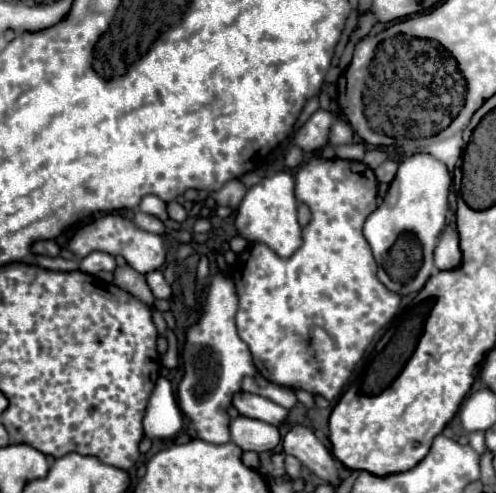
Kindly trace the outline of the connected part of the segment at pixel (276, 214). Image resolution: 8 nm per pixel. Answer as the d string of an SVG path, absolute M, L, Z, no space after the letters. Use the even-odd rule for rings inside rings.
M276 172L263 178L259 184L251 186L237 208L235 228L239 236L249 242L261 242L269 246L281 258L289 258L301 246L301 226L297 222L297 198L295 198L295 180L289 172Z

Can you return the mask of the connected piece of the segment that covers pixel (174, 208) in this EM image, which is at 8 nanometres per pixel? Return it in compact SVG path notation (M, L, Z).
M175 200L167 202L167 214L169 214L169 218L175 220L175 222L183 222L183 220L187 218L185 208L183 208L179 202L175 202Z

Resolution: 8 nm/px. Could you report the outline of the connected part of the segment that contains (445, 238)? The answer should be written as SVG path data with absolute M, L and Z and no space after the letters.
M445 228L435 248L435 266L439 270L453 270L459 264L461 264L459 234L453 228Z

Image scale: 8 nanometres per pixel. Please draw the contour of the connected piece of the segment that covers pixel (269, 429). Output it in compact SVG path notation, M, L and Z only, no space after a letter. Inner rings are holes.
M239 416L231 420L229 428L231 428L231 440L243 450L273 452L281 442L279 428L247 416Z

